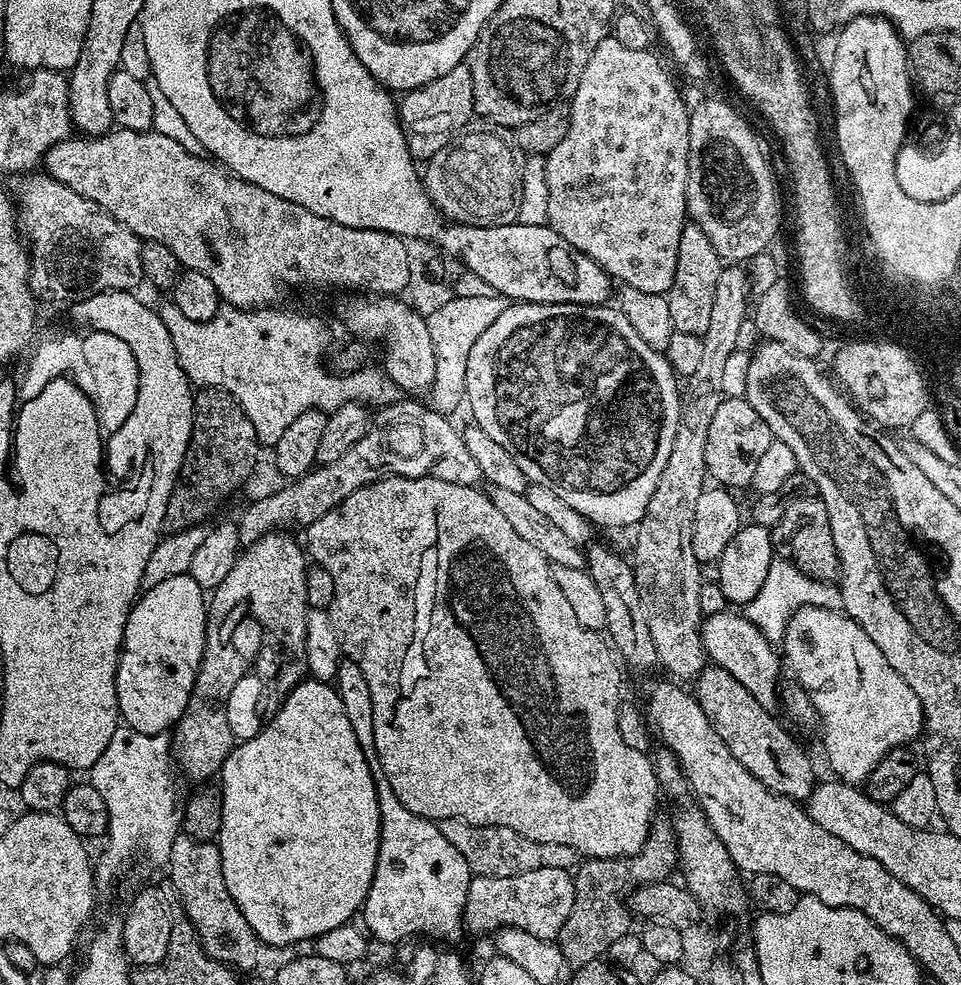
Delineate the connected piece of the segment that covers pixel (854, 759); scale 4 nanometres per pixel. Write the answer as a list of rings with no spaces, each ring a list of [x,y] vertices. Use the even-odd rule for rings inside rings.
[[[810,603],[796,608],[789,617],[784,630],[782,652],[787,667],[789,664],[796,675],[795,683],[807,692],[816,710],[818,725],[824,731],[824,752],[832,767],[831,775],[845,784],[860,786],[872,775],[878,762],[889,750],[907,745],[912,742],[908,740],[921,735],[924,713],[914,690],[910,690],[898,670],[890,666],[880,647],[858,621],[852,620],[839,607],[819,608]]]

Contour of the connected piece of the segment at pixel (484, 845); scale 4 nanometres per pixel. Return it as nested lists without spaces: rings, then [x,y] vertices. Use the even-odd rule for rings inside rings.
[[[447,815],[439,821],[442,834],[466,858],[468,867],[478,876],[517,876],[539,868],[575,869],[578,864],[578,853],[575,848],[558,842],[540,842],[534,838],[526,838],[526,834],[518,834],[518,830],[509,828],[493,828],[474,825],[461,816]]]

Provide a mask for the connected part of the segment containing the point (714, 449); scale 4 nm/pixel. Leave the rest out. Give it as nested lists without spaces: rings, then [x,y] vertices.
[[[743,398],[737,400],[721,399],[720,405],[714,410],[706,430],[704,443],[704,467],[707,475],[712,476],[720,484],[730,484],[740,488],[743,484],[751,485],[754,480],[754,465],[762,454],[772,445],[772,431],[766,422],[750,406],[750,402]]]

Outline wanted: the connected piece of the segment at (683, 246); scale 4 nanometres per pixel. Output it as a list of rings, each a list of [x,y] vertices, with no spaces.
[[[685,223],[682,242],[678,248],[678,266],[674,270],[674,282],[666,293],[673,329],[677,332],[703,334],[710,326],[710,310],[714,310],[714,290],[718,286],[718,274],[722,259],[714,250],[710,238],[694,223]]]

